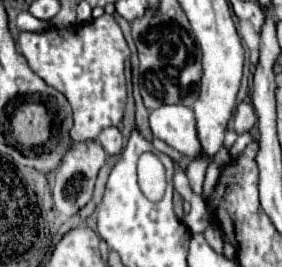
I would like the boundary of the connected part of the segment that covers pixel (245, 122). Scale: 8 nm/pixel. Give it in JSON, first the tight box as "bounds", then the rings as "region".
{"bounds":[233,101,257,135],"region":[[[247,101],[239,103],[233,121],[235,121],[235,131],[237,131],[237,135],[249,131],[249,129],[257,123],[257,115],[255,115],[255,111],[253,111],[253,105],[247,103]]]}

